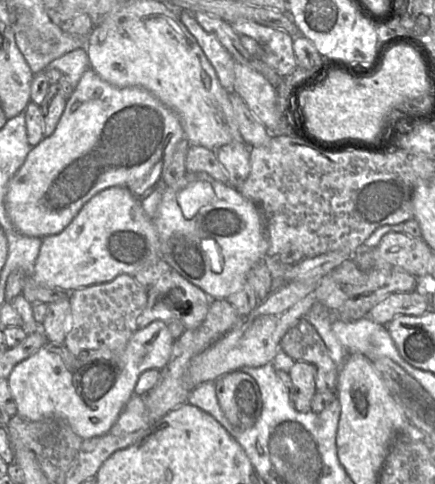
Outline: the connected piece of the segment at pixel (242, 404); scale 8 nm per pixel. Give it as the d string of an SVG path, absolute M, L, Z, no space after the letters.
M235 370L215 381L218 403L230 423L241 429L253 427L264 414L259 386L254 378Z

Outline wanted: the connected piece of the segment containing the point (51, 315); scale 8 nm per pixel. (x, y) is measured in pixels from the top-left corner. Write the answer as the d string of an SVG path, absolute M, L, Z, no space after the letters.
M69 297L47 305L45 318L39 329L50 344L62 344L70 330L72 314Z

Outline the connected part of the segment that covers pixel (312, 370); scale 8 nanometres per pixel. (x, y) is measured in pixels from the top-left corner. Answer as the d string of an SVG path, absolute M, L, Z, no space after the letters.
M295 361L288 375L292 381L290 400L301 412L311 411L311 401L316 393L316 368L304 361Z

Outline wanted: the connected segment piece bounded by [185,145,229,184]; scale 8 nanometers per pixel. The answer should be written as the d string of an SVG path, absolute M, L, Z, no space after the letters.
M189 145L185 165L187 172L205 173L222 184L229 184L228 176L213 150Z

